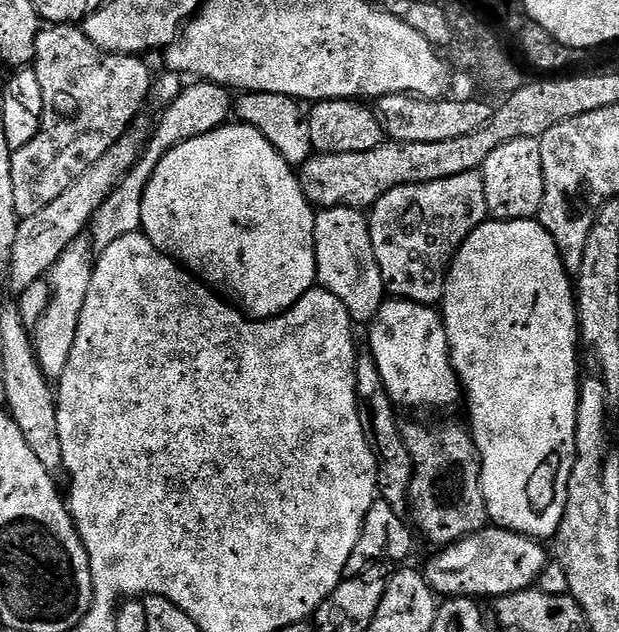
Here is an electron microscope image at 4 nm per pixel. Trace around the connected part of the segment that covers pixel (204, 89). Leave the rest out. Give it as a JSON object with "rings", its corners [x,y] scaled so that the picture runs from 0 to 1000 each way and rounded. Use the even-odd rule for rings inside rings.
{"rings":[[[339,128],[310,133],[315,134],[297,138],[294,149],[278,165],[268,166],[265,177],[270,179],[258,187],[257,199],[242,214],[231,247],[218,258],[210,275],[179,304],[173,318],[153,334],[153,347],[144,356],[144,367],[155,394],[165,396],[183,389],[189,377],[229,362],[228,323],[234,320],[234,301],[241,294],[241,285],[247,282],[247,269],[254,269],[260,250],[267,250],[273,236],[284,234],[296,222],[341,210],[344,204],[359,201],[372,188],[375,150],[368,141]]]}

